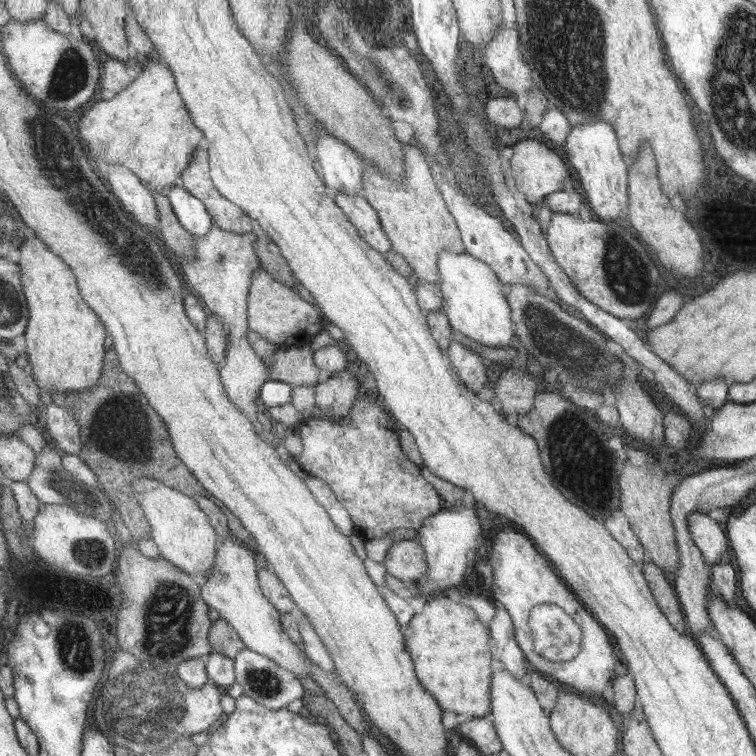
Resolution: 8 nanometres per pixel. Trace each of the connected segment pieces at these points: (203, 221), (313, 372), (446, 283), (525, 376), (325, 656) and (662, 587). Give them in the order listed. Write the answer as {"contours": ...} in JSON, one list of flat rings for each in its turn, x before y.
{"contours":[[[183,186,169,188,167,196,169,196,169,200,175,208,175,214,179,216,179,222,185,230,189,230,193,236,195,234,209,236,215,222,213,222,213,214,209,212,207,204,201,198,197,198]],[[277,346,271,364,271,380,287,382,291,386,317,386,321,374,323,370,317,368,315,350,311,346]],[[443,250,439,258,441,286,433,282,415,282,417,296,425,314,435,310,443,310,455,328,457,334,465,334,475,342,489,348,509,348,513,332,513,308,507,298,507,286,501,282,497,272,471,254,457,254,451,250]],[[509,368,493,386,495,398,503,404,505,416,517,414,527,416,535,410,535,396,539,392,539,382,533,374,523,368]],[[301,614,301,634,303,634,303,642,305,642,305,652,307,656,323,670,327,672,337,672,335,660,329,652,329,646,325,644,325,640,321,638,321,634,315,630,313,622,309,616]],[[647,560,645,562,645,576,653,588,653,594,661,606,661,610,667,614,667,618,673,622,673,626,677,630,681,630,683,634,693,634,691,632,691,626,689,626,689,620,685,616,685,610,683,610,683,604,679,600,679,592,673,584,673,580,669,580,667,572,657,566,655,562]]]}

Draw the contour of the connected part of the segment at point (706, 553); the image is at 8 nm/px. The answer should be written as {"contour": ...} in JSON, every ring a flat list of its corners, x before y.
{"contour":[[689,514,689,528,693,534,693,544,701,552,707,566,715,566,721,560,721,552,727,550,727,540,717,522,709,520,707,514]]}

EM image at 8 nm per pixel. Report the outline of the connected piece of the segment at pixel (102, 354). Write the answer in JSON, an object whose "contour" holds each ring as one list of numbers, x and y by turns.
{"contour":[[39,236,25,242,19,260,23,268,25,296,29,298,31,322,25,334,29,372,47,394,85,392,101,384,105,376,105,358,111,348,111,334,105,322,81,294,79,278,73,268]]}

